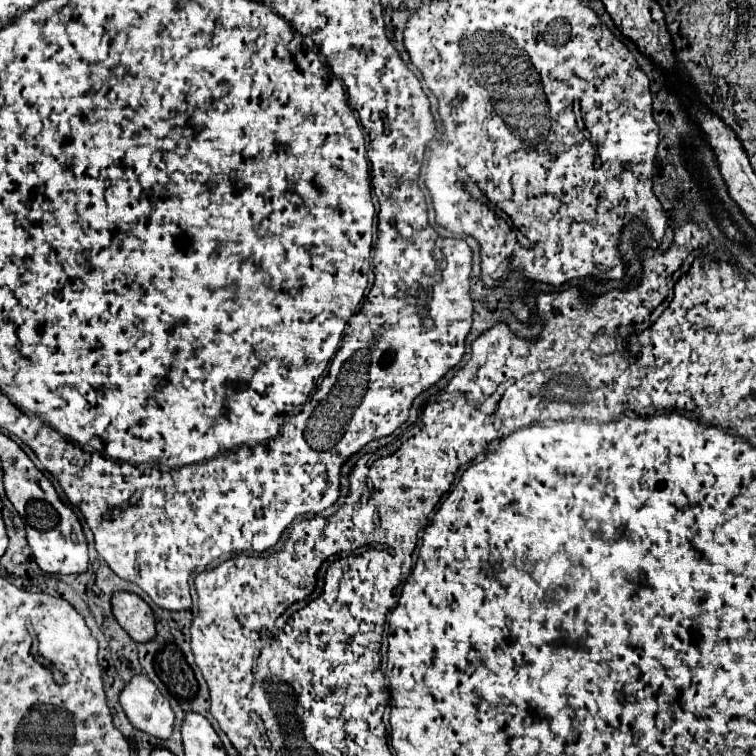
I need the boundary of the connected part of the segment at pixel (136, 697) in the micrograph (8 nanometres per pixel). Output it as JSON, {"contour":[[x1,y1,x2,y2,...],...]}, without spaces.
{"contour":[[135,676,123,688,119,702,137,730,161,740,167,740,173,734,175,714,165,696,149,678]]}

